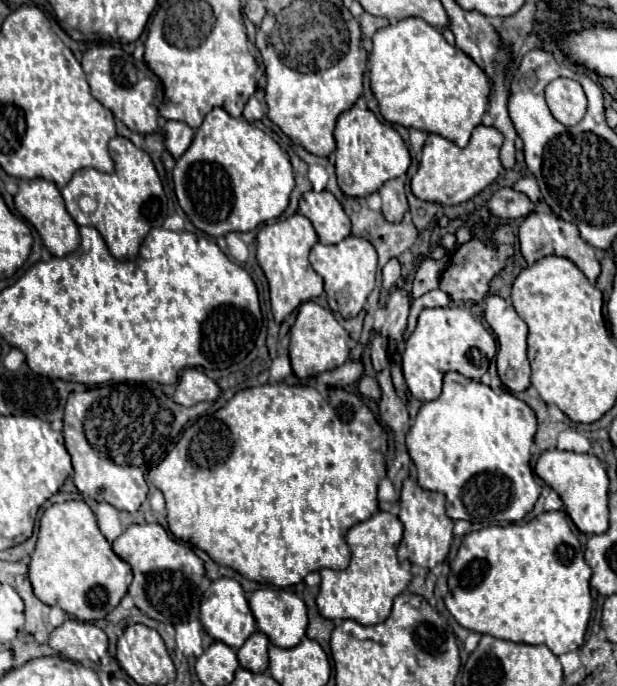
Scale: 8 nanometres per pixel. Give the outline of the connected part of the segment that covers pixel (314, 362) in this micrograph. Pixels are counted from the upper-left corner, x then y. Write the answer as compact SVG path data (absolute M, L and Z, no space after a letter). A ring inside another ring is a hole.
M314 301L302 303L298 309L296 323L290 329L290 361L292 361L294 375L300 379L312 379L318 373L344 365L350 355L348 341L349 334L336 321L336 317L330 309L324 309Z

